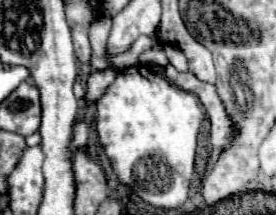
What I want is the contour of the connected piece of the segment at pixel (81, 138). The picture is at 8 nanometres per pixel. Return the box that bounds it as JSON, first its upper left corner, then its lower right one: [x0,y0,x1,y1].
[73,121,89,151]

